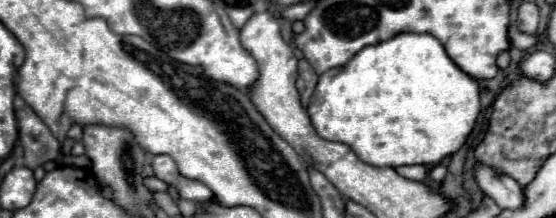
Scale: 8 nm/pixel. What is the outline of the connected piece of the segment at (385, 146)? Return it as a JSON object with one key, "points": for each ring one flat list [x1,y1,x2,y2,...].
{"points":[[402,32,386,42,380,42,376,46,368,46,364,50,360,50,348,64,340,66,340,68,332,68,328,72,324,72,318,80,318,86,312,94,312,100,310,100,310,106,308,106,308,114,312,118,312,124,314,124,314,130,318,132,320,138,324,140,332,140,332,142,342,142,342,144,348,144,356,154,358,158,362,158,362,162,366,164,372,164,372,166,378,166,378,168,398,168,398,166,404,166,404,164,440,164,444,158,452,156,454,152,458,152,462,148,462,144,466,142,468,134,472,132,474,124,476,124,476,118,480,114,480,88,478,88,478,82,462,72,452,60,450,56,446,54,444,46,432,36,432,34,414,34,414,32]]}

